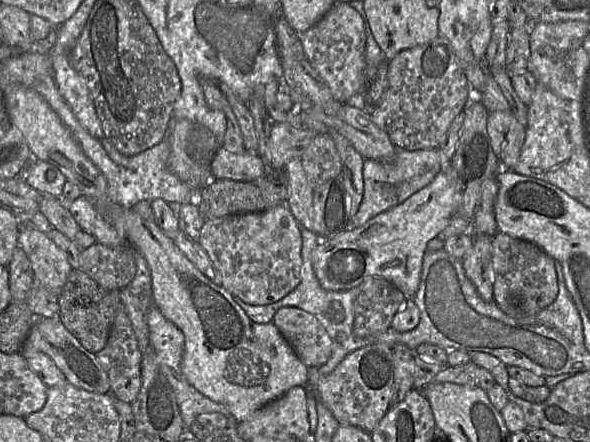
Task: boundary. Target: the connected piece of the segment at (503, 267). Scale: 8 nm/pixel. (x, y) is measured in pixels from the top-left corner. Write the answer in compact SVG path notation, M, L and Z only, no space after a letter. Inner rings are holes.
M497 232L493 236L493 301L502 312L513 318L535 315L556 298L558 280L555 260L535 244Z

